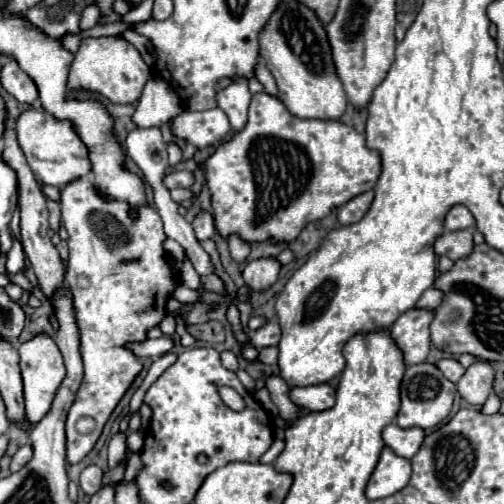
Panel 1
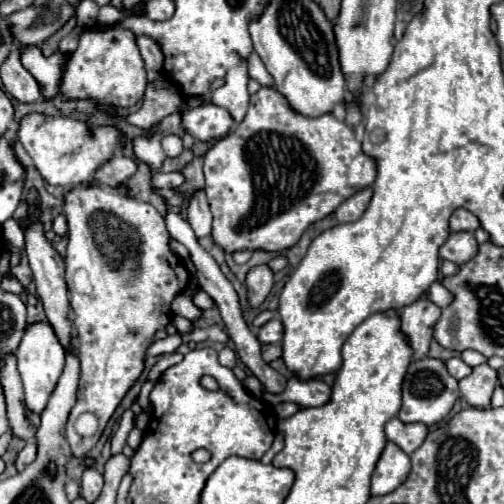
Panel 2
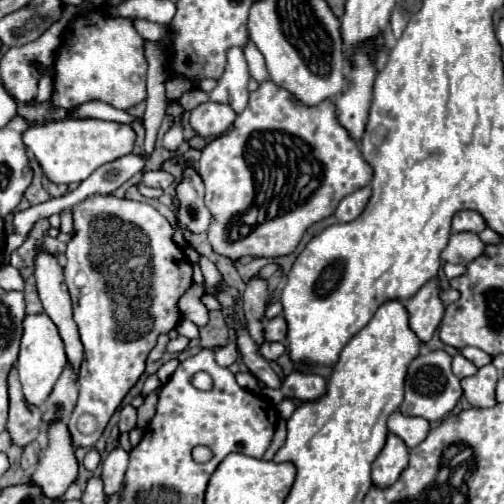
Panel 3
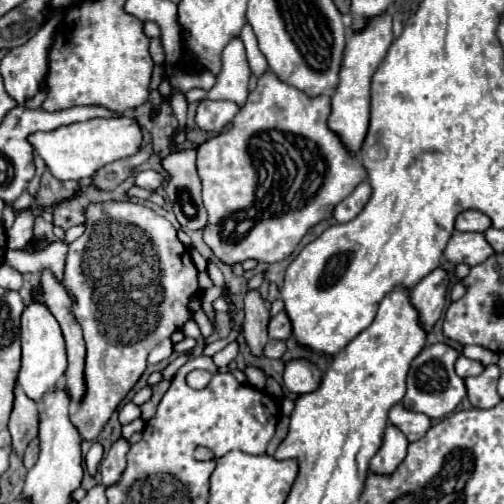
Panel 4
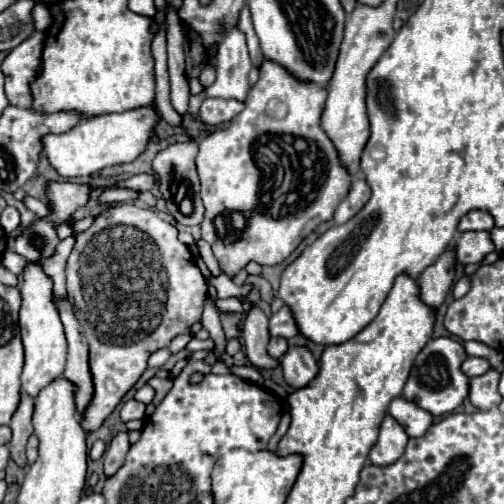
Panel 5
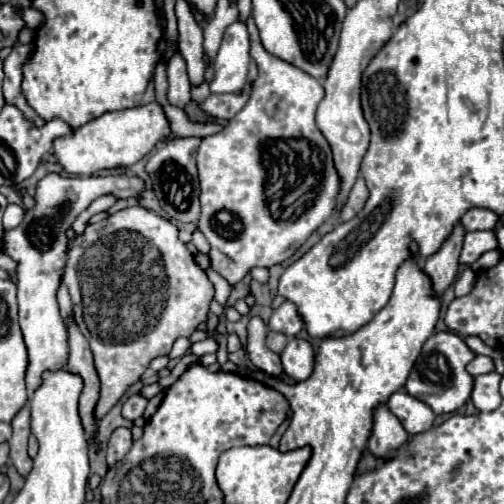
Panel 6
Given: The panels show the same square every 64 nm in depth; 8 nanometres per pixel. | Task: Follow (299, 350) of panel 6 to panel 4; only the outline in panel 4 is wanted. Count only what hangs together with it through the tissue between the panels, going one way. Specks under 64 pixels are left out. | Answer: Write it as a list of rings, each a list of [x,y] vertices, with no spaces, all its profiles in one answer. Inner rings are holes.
[[[294,360],[286,364],[284,386],[288,392],[296,396],[314,392],[320,386],[320,380],[322,380],[322,372],[316,370],[316,366],[312,366],[306,360]]]

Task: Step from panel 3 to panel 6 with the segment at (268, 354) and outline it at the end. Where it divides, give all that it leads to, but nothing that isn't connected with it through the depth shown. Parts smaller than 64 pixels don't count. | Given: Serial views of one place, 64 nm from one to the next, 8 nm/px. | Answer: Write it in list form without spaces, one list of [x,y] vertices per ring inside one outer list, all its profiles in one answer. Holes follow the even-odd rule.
[[[268,332],[266,346],[268,346],[272,352],[280,354],[280,352],[286,348],[286,344],[288,344],[288,338],[286,338],[284,334],[278,334],[278,332]]]

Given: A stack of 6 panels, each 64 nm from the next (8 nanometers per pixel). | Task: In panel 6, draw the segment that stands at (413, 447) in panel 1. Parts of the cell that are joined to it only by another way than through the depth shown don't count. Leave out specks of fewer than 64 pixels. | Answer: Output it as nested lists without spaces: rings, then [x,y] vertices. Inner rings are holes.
[[[404,390],[390,396],[388,410],[402,422],[402,426],[406,428],[408,434],[426,432],[428,428],[432,428],[434,418],[436,418],[434,412],[426,404],[422,404],[414,396],[406,394]]]

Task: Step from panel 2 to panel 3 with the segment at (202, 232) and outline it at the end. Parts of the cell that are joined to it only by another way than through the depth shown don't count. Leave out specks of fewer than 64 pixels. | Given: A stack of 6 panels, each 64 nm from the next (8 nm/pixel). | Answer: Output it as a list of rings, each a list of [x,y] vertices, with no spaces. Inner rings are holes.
[[[188,168],[184,172],[182,182],[178,182],[176,206],[178,206],[178,220],[184,226],[188,226],[190,232],[200,234],[208,230],[212,216],[204,204],[204,184],[192,168]]]

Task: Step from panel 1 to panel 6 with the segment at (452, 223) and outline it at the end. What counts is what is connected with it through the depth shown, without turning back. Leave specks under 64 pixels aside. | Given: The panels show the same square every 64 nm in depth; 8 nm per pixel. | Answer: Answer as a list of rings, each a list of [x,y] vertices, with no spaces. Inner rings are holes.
[[[472,208],[462,216],[462,226],[464,230],[494,230],[498,216],[492,210],[484,210],[484,208]]]

